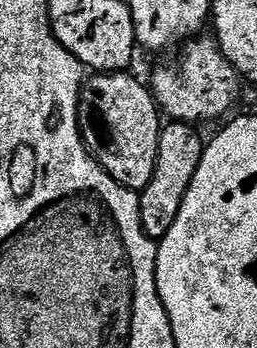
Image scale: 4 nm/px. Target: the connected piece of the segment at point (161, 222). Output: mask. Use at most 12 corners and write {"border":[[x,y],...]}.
{"border":[[190,123],[159,133],[157,165],[138,192],[139,220],[161,240],[197,173],[204,140]]}

